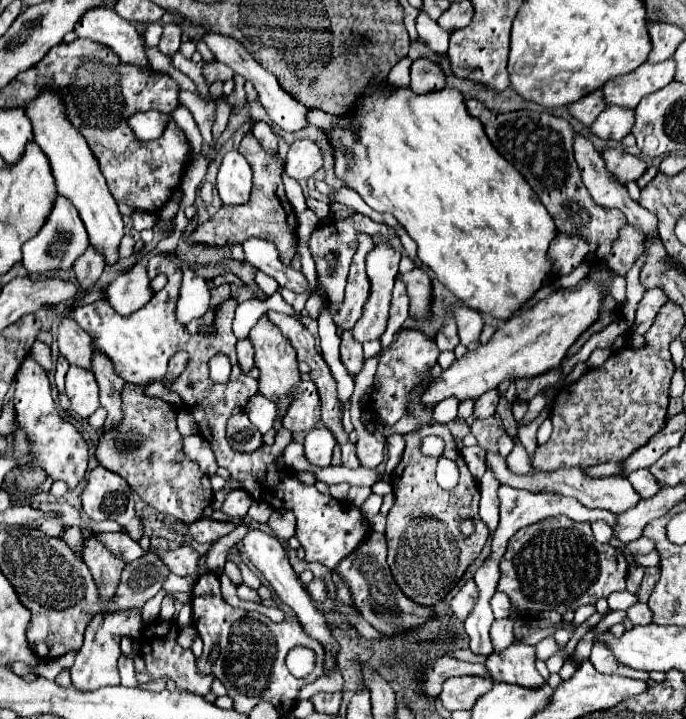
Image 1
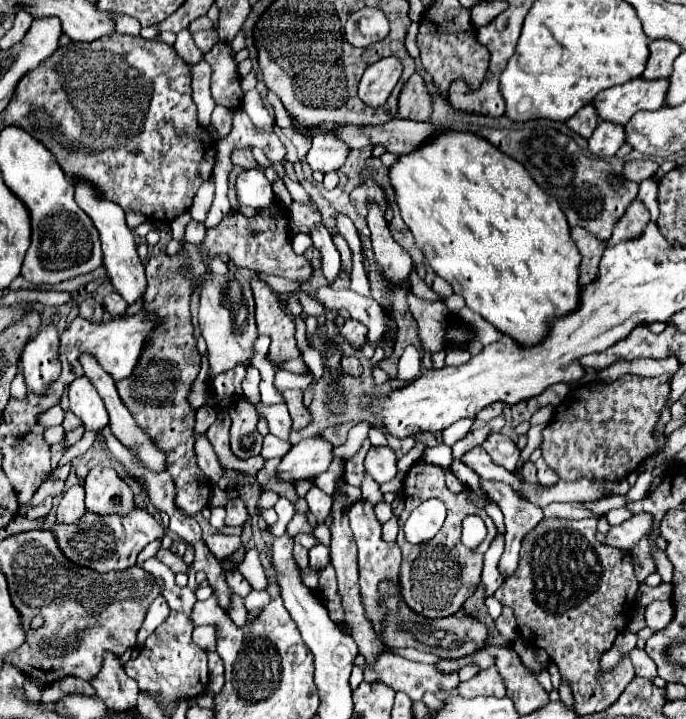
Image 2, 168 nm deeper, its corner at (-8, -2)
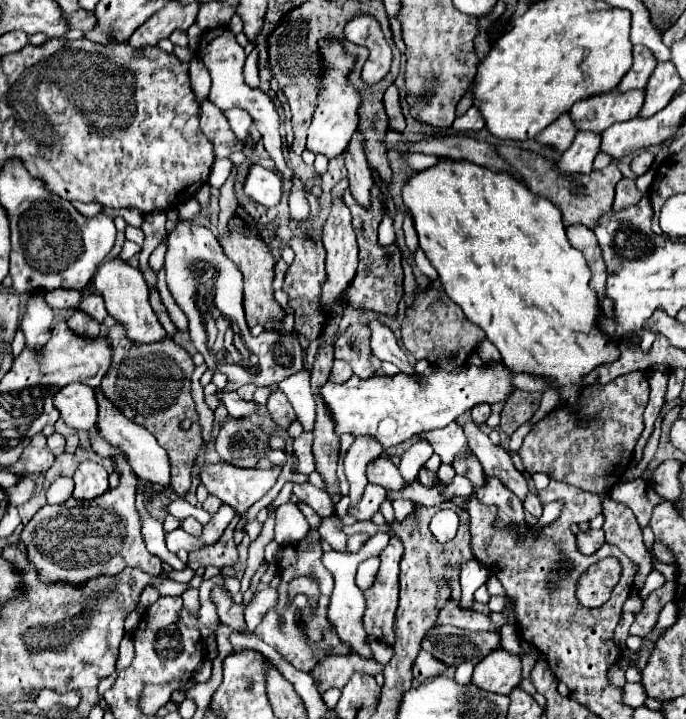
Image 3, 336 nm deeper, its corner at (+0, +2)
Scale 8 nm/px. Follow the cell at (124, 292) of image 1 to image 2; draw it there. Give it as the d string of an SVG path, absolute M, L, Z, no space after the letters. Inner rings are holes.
M110 293L106 299L104 299L104 305L106 305L106 309L110 311L110 315L124 315L126 313L126 309L130 307L126 301L124 301L124 297L120 295L120 293Z

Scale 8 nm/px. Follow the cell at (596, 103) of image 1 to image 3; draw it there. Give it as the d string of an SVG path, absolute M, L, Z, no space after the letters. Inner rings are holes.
M564 113L564 117L556 119L542 133L538 133L536 141L540 145L552 147L558 153L564 153L568 149L568 145L574 141L574 135L576 135L576 127L572 125L572 119L568 117L568 113Z

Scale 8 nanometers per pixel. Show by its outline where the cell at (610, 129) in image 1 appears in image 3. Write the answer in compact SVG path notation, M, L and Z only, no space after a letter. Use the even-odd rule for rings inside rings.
M576 133L572 145L556 161L556 169L560 175L588 175L592 171L592 161L598 155L598 151L600 137L596 137L596 133Z

